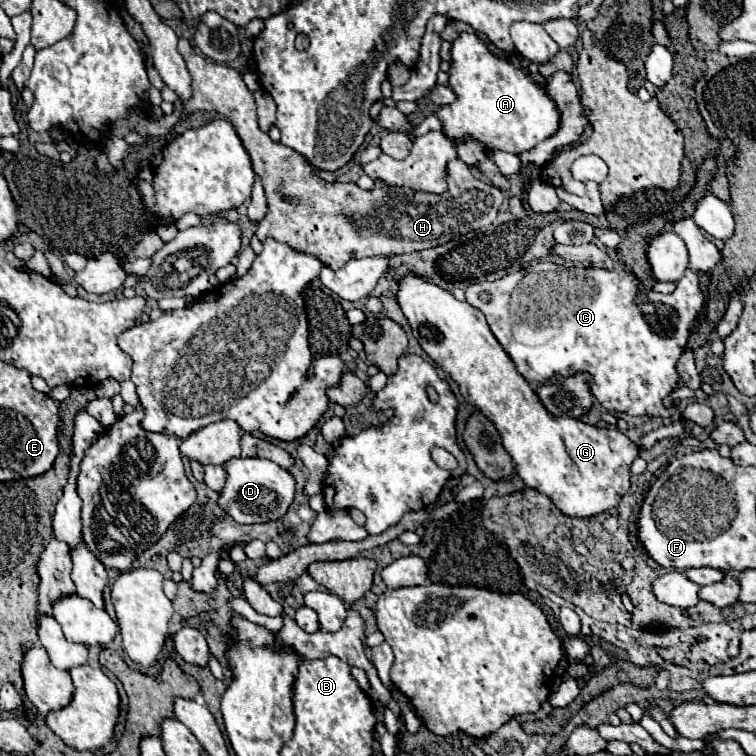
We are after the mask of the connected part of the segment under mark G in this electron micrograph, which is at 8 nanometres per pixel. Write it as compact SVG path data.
M410 272L398 280L396 300L422 350L460 386L462 396L470 404L478 406L494 422L502 436L504 448L514 460L514 470L526 488L548 496L564 516L572 518L594 518L620 502L620 498L630 490L630 466L638 456L636 444L630 442L624 432L618 428L596 428L576 418L556 418L548 414L536 398L534 390L516 372L512 360L496 342L484 314L468 302L456 300L444 288Z

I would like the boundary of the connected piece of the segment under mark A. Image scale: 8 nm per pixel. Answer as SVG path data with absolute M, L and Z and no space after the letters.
M458 32L450 56L448 88L456 94L456 100L434 112L442 122L442 134L446 138L454 142L472 138L480 142L486 152L502 150L522 154L560 130L560 110L546 88L534 82L530 72L524 70L530 66L524 56L492 52L488 44L472 32Z

